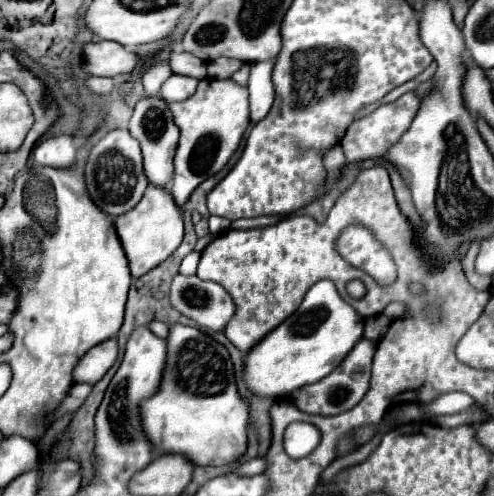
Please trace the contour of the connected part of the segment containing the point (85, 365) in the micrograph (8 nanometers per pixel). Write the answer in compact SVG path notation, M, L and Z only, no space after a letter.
M105 340L97 344L93 350L89 350L73 368L73 380L95 384L103 378L103 374L113 366L117 356L117 340Z

